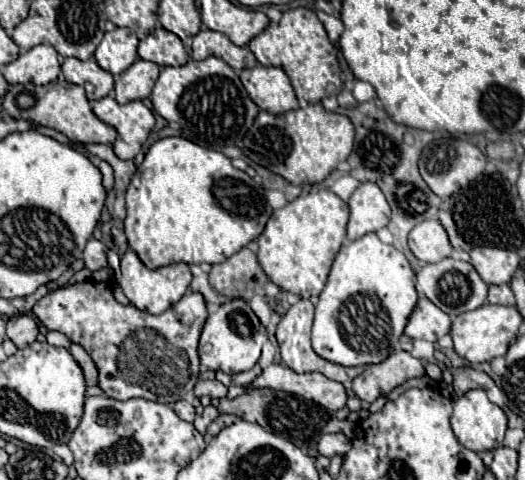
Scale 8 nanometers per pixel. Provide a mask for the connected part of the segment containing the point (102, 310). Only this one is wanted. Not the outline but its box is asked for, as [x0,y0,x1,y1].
[33,280,207,404]

